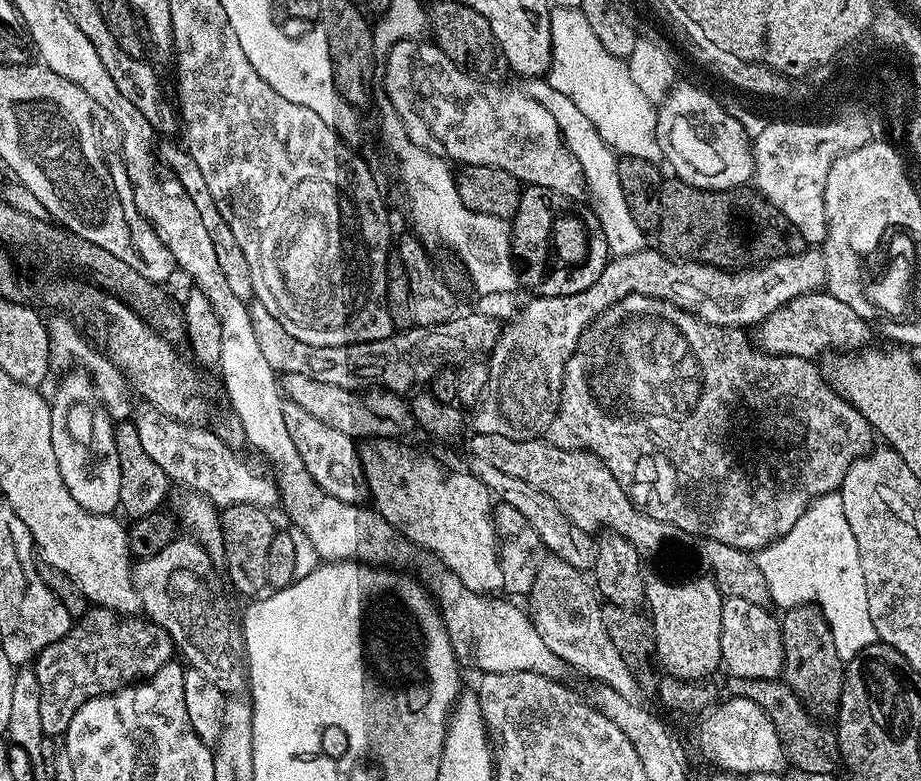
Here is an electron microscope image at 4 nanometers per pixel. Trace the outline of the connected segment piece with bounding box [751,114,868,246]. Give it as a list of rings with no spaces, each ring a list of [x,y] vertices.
[[[859,114],[844,115],[836,123],[817,125],[816,127],[803,127],[802,122],[793,118],[776,120],[768,124],[751,141],[752,170],[754,173],[754,187],[763,194],[765,201],[773,204],[786,219],[792,223],[792,228],[805,240],[805,245],[823,245],[828,233],[828,219],[824,205],[824,191],[826,190],[826,174],[830,170],[833,157],[854,150],[856,144],[868,136],[868,123],[864,116]]]

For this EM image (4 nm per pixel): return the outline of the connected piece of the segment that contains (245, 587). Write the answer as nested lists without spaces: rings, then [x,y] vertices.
[[[257,504],[226,506],[219,509],[219,513],[224,543],[222,568],[226,573],[227,583],[233,589],[236,587],[242,595],[248,596],[247,598],[259,597],[268,588],[266,565],[268,565],[270,538],[274,538],[278,530],[277,525],[272,525],[269,513],[259,508]]]

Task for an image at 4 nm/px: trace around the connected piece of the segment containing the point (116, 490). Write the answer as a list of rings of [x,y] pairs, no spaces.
[[[83,370],[69,371],[51,397],[51,441],[54,456],[66,488],[83,509],[91,513],[111,515],[117,511],[121,498],[121,467],[114,443],[115,423],[97,394],[92,378]]]

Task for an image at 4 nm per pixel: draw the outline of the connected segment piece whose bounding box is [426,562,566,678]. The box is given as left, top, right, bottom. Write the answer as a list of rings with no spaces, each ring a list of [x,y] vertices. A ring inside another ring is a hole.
[[[439,562],[429,566],[426,584],[438,601],[454,654],[461,665],[480,668],[481,673],[533,672],[553,678],[563,677],[566,665],[560,653],[550,650],[550,646],[542,642],[542,634],[538,634],[533,626],[531,615],[511,604],[511,599],[496,600],[500,598],[462,586],[460,579]]]

